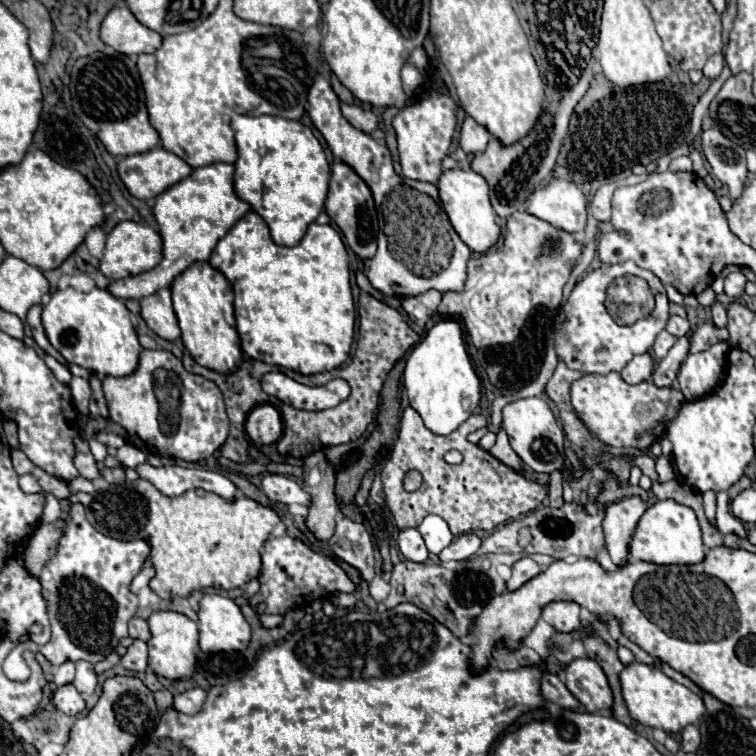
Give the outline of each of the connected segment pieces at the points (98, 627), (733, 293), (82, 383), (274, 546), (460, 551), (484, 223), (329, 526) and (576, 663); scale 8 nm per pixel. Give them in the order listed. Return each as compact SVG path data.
M70 503L56 553L42 569L42 595L52 623L52 639L44 647L36 647L32 641L16 645L4 661L6 677L12 681L26 681L28 665L22 659L24 649L42 653L52 665L60 665L66 659L98 663L114 651L118 641L128 635L128 621L138 611L138 597L130 591L130 581L140 573L148 557L148 541L120 541L106 537L90 525L80 503Z
M734 271L724 279L724 293L732 299L744 295L744 287L746 287L746 277L740 271Z
M72 377L70 381L70 391L72 391L72 403L74 409L82 415L88 413L88 399L90 399L90 385L82 377Z
M290 535L268 539L262 551L262 571L260 571L260 601L266 603L266 613L286 613L294 605L310 603L318 597L328 597L336 591L354 593L356 585L348 575L326 555L310 551L300 539Z
M464 533L460 537L456 537L442 553L440 553L440 559L442 561L464 561L464 559L470 559L472 555L476 555L476 551L480 549L482 545L482 537L478 537L476 533Z
M448 169L440 175L436 187L440 189L440 199L444 201L444 211L452 221L454 231L460 239L476 253L488 251L500 235L500 227L496 225L496 213L488 201L488 183L482 175L472 169Z
M316 451L306 457L304 471L318 469L322 475L322 481L316 487L304 485L304 491L310 495L310 513L306 517L306 527L314 533L316 539L328 543L328 539L334 533L336 515L338 515L338 501L334 495L334 469L324 459L324 451Z
M572 659L562 667L562 677L568 691L586 707L586 711L596 713L612 707L610 685L594 659Z

